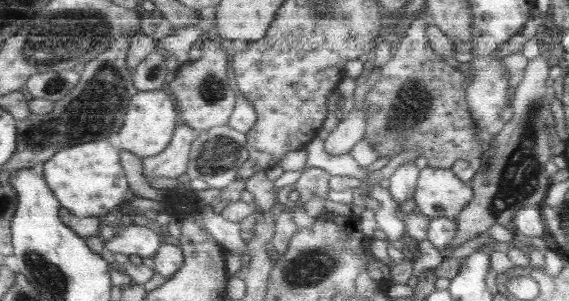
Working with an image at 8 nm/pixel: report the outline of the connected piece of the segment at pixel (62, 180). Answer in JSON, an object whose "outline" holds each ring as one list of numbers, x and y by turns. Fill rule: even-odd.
{"outline":[[108,138,85,141,80,145,65,147,54,154,54,159,44,162,43,174,46,184,61,202,61,207,69,209,78,217,97,216,103,218,110,209,122,203,128,183,120,167,118,149,110,145]]}

